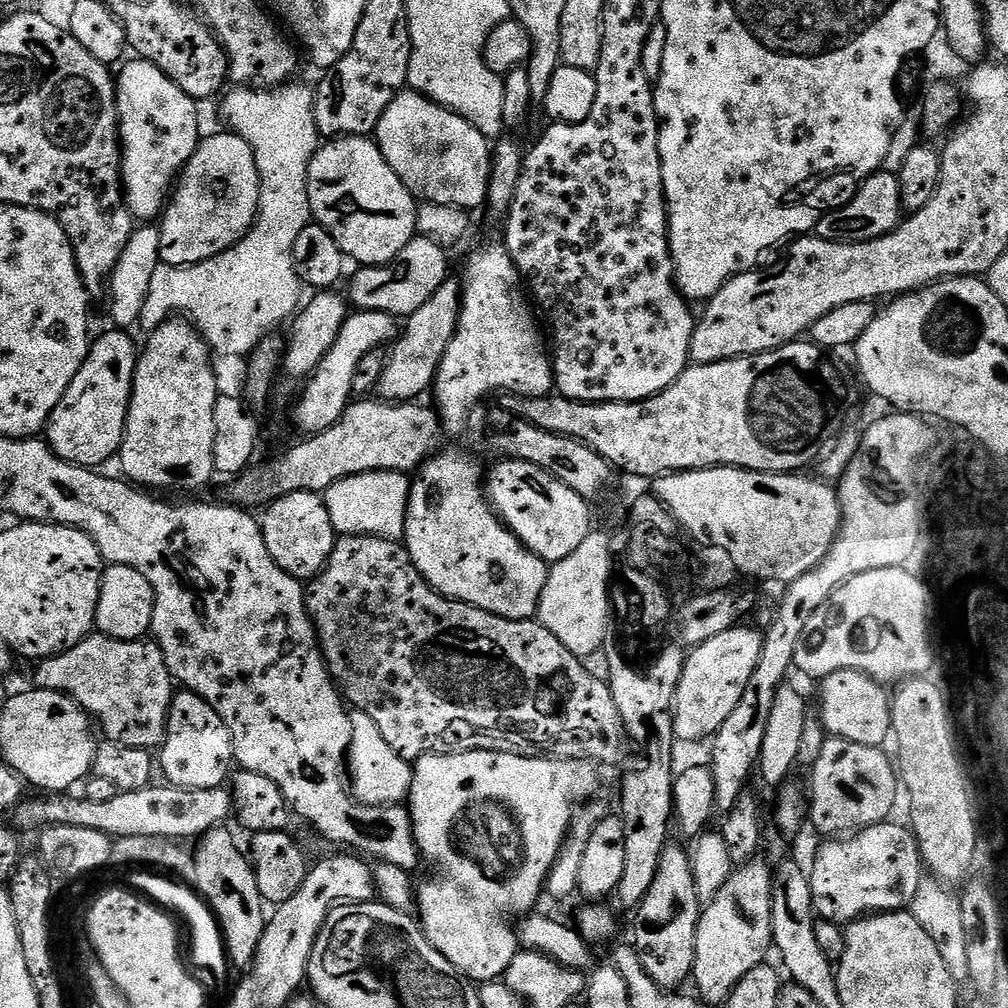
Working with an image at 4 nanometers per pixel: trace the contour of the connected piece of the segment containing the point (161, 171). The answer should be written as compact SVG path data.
M130 60L119 69L120 76L118 72L115 77L120 115L120 178L124 201L133 217L152 222L165 211L180 173L200 145L200 112L196 109L197 101L162 74L158 66L149 60Z

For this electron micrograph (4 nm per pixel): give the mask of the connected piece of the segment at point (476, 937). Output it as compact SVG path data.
M474 750L473 752L451 752L445 756L423 756L421 760L415 761L412 769L412 785L408 791L406 801L406 815L412 820L412 839L414 846L420 851L425 861L429 860L440 873L432 876L424 885L419 885L416 893L418 905L418 923L424 929L426 938L445 958L457 968L461 976L472 982L499 981L504 971L514 962L518 951L518 932L512 929L508 919L511 916L524 918L536 904L540 892L545 891L548 876L552 873L552 867L560 857L564 849L564 842L568 839L568 829L572 827L574 809L583 805L589 799L588 796L596 788L596 772L589 761L586 760L553 760L538 756L519 756L518 754L502 754L490 750Z

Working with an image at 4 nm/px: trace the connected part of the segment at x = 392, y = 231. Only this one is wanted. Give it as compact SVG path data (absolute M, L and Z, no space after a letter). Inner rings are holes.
M342 136L321 143L308 163L308 197L312 220L321 224L338 242L349 261L357 260L360 266L388 264L417 235L416 213L418 201L402 186L398 174L390 170L375 139L367 136Z

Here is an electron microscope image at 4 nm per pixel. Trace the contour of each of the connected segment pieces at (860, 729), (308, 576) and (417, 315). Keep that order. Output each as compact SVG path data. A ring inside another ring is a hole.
M838 670L820 684L820 720L829 737L858 742L858 746L884 748L892 736L892 701L885 685L858 670Z
M295 492L278 498L263 509L262 527L266 538L266 550L270 558L286 574L295 580L311 582L320 575L334 550L338 533L334 522L330 522L330 510L319 492Z
M450 278L438 290L438 294L434 294L434 298L422 306L422 310L414 310L414 314L407 317L405 324L408 325L405 328L403 325L398 339L391 345L386 370L382 370L382 378L376 387L379 399L385 402L416 402L427 388L429 391L435 385L436 371L460 321L461 295L461 281Z

